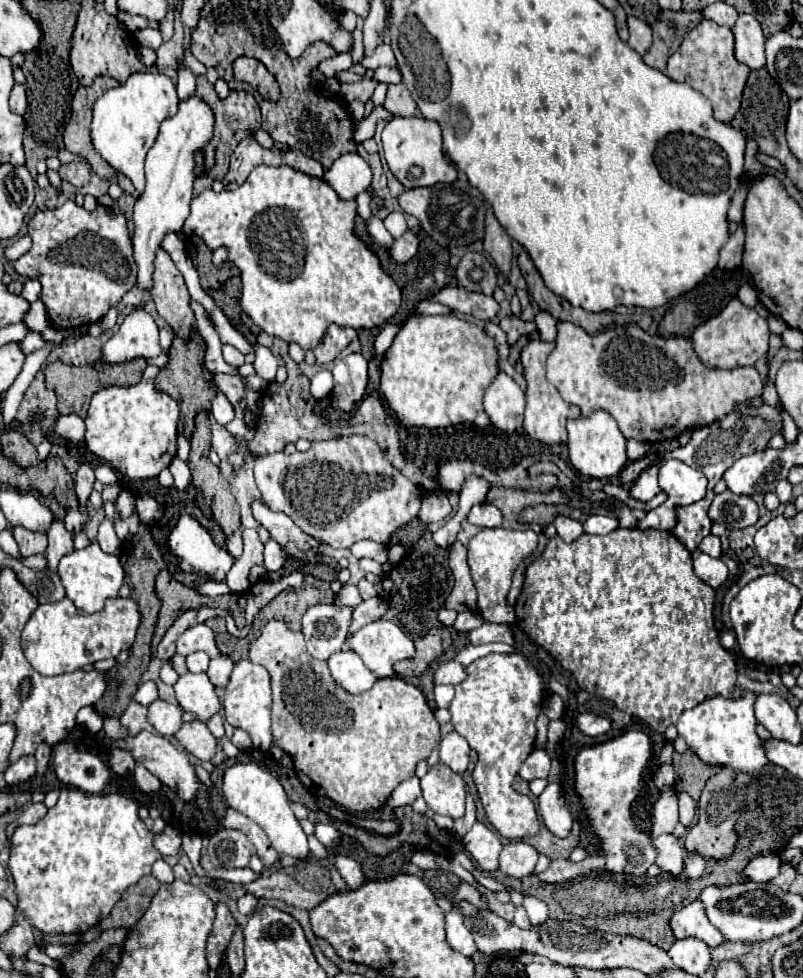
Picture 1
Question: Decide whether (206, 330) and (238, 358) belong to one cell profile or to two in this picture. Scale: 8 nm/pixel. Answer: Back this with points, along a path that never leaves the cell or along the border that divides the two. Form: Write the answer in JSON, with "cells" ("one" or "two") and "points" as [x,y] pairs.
{"cells":"two","points":[[222,343],[222,355],[225,359],[225,362],[227,362],[227,364],[230,364],[231,366],[236,367]]}

